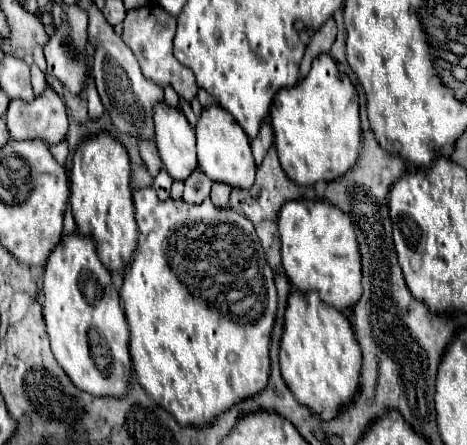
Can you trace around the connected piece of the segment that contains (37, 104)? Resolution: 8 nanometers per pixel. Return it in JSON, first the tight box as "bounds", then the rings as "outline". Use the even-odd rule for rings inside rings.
{"bounds":[6,85,68,145],"outline":[[[46,85],[44,93],[32,103],[20,99],[10,101],[6,123],[12,139],[40,137],[48,145],[60,143],[68,133],[68,115],[60,95]]]}

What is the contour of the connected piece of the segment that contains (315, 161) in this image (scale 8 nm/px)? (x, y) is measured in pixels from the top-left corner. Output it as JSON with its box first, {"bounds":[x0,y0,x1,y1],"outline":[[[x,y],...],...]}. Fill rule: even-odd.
{"bounds":[270,53,362,185],"outline":[[[326,53],[312,61],[312,69],[298,85],[278,91],[270,109],[274,145],[286,175],[298,185],[334,181],[348,173],[362,149],[358,93]]]}

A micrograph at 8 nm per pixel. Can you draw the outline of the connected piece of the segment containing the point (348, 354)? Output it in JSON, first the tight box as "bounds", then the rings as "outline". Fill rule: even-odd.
{"bounds":[280,291,362,421],"outline":[[[292,291],[286,307],[286,325],[280,343],[280,371],[290,391],[296,395],[298,403],[308,407],[310,413],[314,411],[314,415],[318,415],[322,421],[330,421],[332,417],[338,415],[342,405],[348,405],[354,399],[360,387],[360,367],[362,367],[362,351],[354,337],[350,319],[338,309],[322,303],[314,291],[310,293]]]}

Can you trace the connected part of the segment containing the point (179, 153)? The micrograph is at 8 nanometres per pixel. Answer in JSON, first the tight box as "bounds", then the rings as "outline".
{"bounds":[154,103,196,181],"outline":[[[160,103],[154,111],[156,123],[156,147],[162,157],[164,169],[176,181],[186,181],[196,169],[196,135],[186,117]]]}

